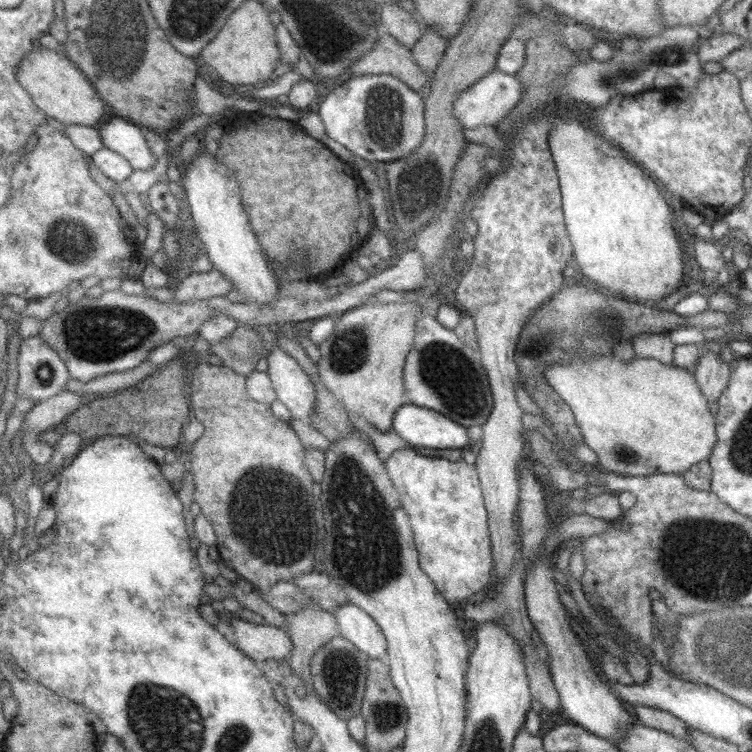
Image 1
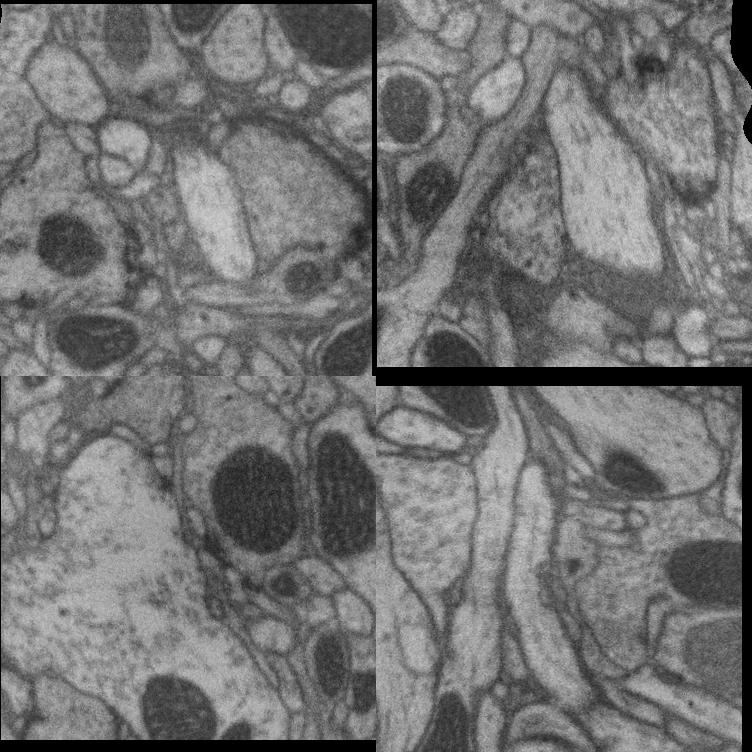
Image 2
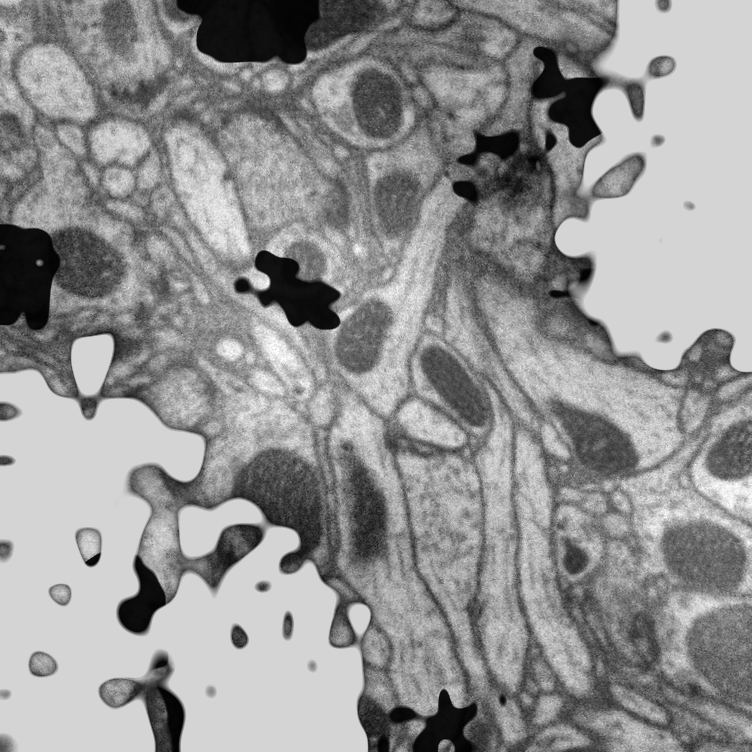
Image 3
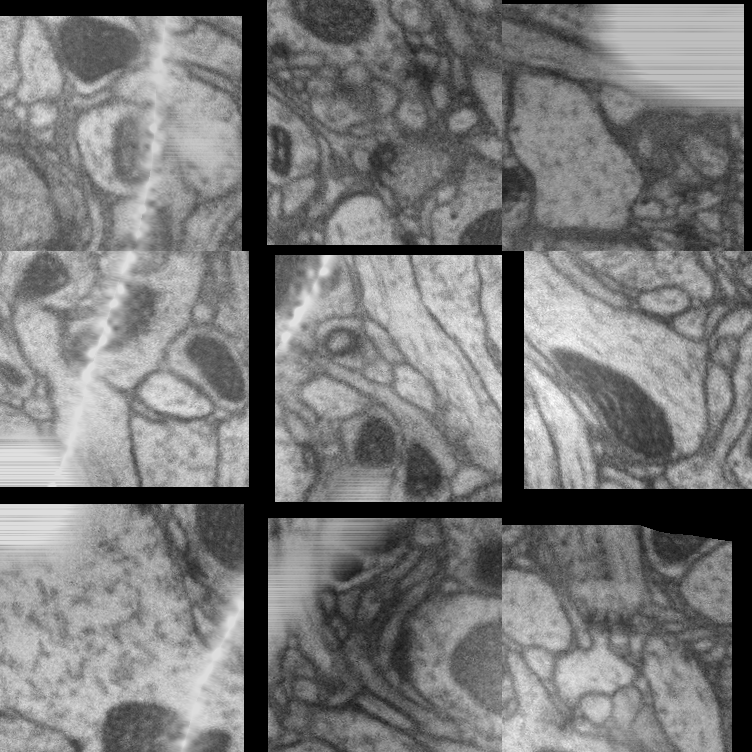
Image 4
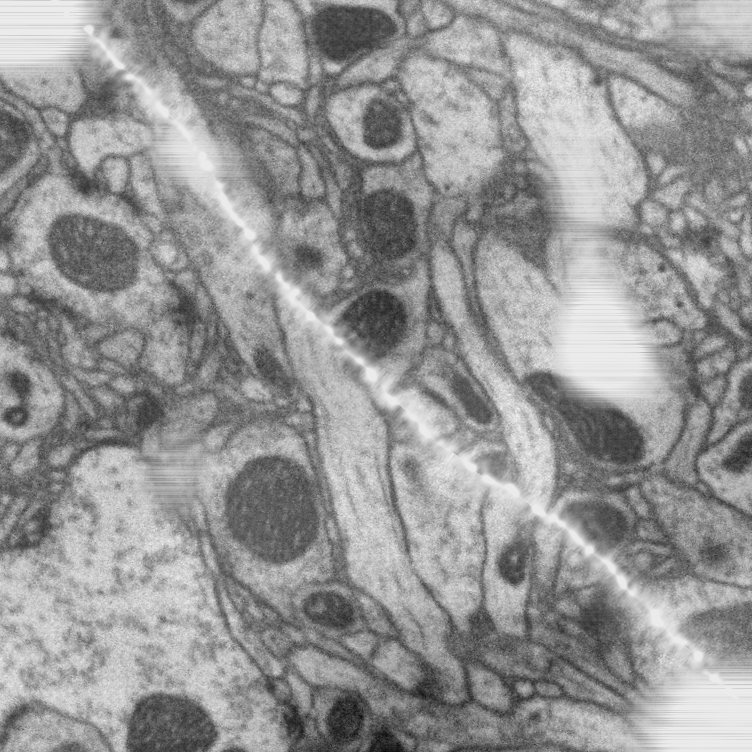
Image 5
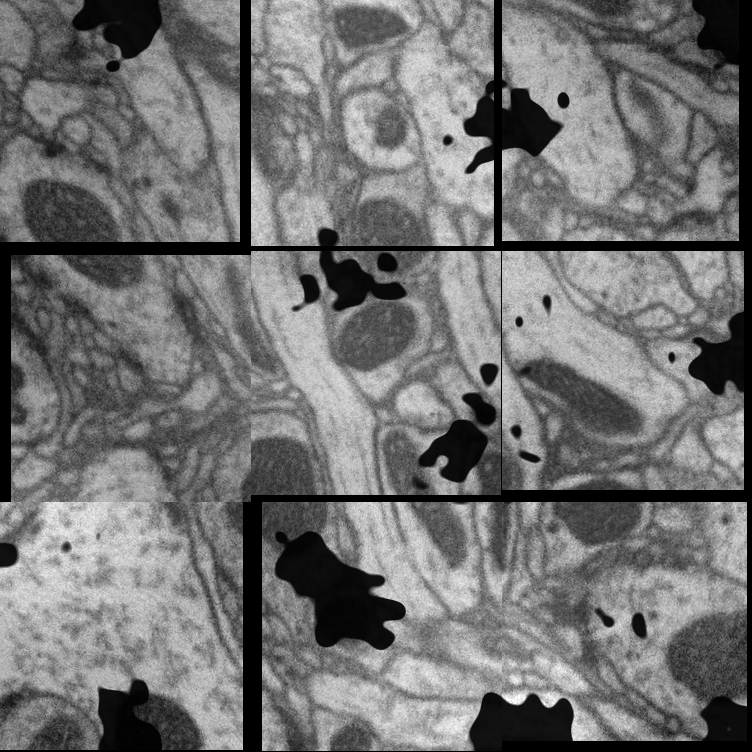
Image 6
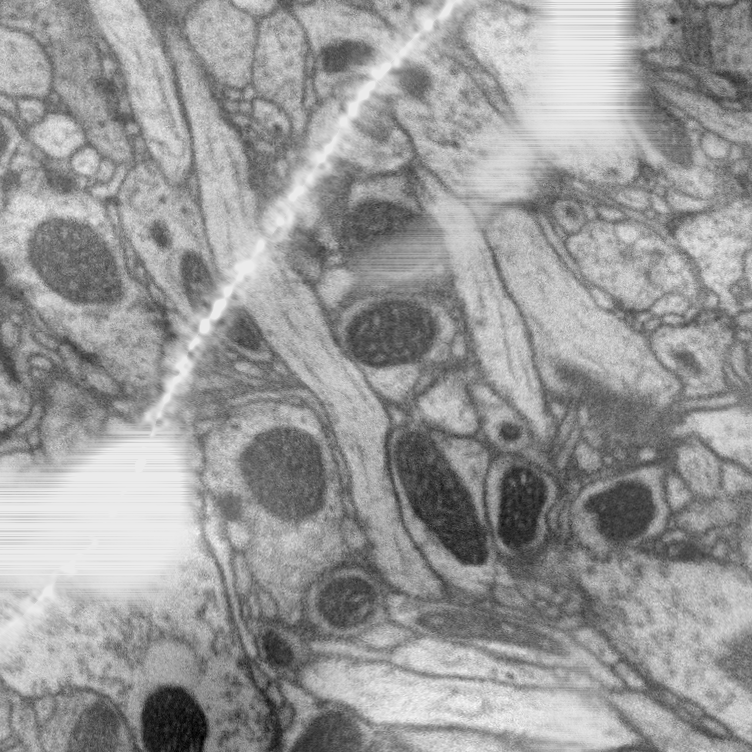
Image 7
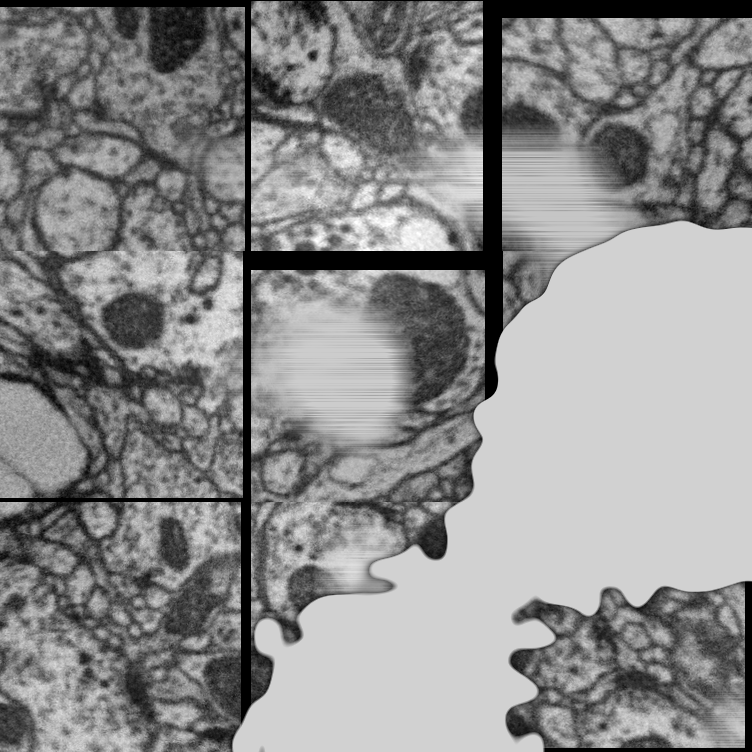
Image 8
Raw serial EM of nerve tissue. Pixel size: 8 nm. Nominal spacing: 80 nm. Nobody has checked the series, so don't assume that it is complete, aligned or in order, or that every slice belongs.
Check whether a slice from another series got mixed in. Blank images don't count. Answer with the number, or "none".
8

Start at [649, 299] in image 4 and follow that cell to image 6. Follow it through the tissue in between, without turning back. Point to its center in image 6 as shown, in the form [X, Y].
[657, 318]

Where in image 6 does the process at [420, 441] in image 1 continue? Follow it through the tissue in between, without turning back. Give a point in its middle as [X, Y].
[415, 402]

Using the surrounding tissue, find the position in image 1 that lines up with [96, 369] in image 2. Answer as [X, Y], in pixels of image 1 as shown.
[106, 358]

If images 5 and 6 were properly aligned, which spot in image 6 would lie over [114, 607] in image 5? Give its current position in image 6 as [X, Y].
[103, 598]

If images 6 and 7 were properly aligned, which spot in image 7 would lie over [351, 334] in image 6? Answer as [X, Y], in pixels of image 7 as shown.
[356, 327]

